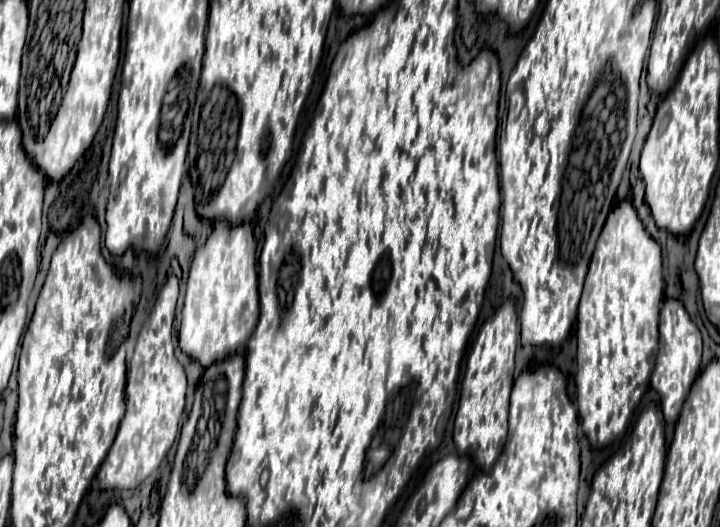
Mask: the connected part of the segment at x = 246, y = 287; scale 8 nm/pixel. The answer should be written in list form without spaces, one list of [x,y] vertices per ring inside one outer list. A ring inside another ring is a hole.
[[[216,221],[206,243],[196,249],[188,273],[186,297],[182,305],[180,349],[202,367],[220,361],[244,347],[258,323],[258,273],[256,243],[252,225],[230,225]]]

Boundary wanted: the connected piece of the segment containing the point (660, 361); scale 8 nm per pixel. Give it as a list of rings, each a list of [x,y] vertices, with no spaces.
[[[664,299],[660,309],[660,345],[650,385],[658,391],[662,399],[662,413],[668,423],[676,423],[678,419],[682,403],[690,391],[690,385],[700,373],[700,357],[702,357],[702,335],[698,327],[690,321],[682,301]]]

